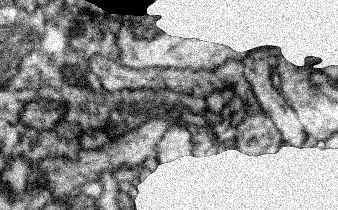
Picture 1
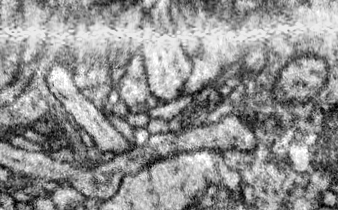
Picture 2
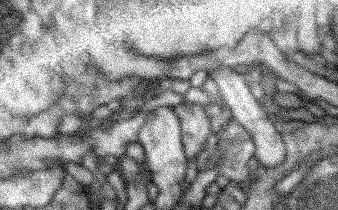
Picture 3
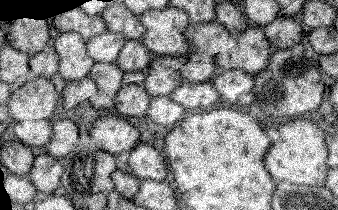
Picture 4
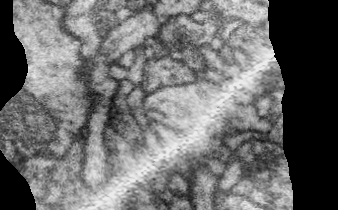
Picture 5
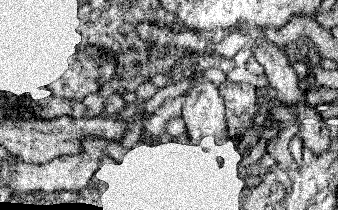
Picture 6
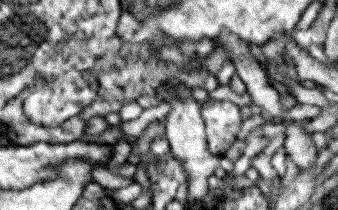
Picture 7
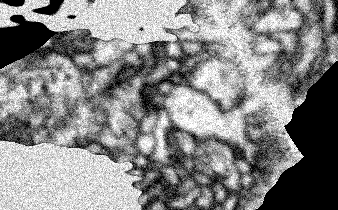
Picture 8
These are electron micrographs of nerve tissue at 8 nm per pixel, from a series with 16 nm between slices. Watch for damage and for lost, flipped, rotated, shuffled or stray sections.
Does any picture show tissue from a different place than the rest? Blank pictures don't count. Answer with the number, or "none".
4

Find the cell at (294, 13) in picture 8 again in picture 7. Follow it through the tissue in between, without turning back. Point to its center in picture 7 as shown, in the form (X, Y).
(300, 148)

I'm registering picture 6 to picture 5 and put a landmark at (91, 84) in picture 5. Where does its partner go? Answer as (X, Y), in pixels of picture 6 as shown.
(233, 33)

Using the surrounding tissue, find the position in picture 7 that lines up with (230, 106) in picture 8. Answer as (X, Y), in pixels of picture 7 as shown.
(213, 151)

